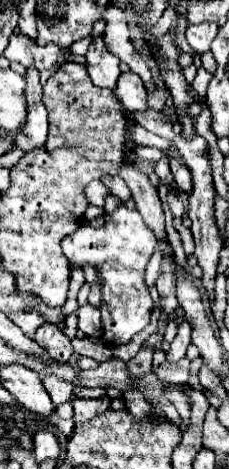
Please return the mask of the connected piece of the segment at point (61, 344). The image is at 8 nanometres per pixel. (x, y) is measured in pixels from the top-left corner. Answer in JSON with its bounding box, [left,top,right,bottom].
[35,323,73,363]

